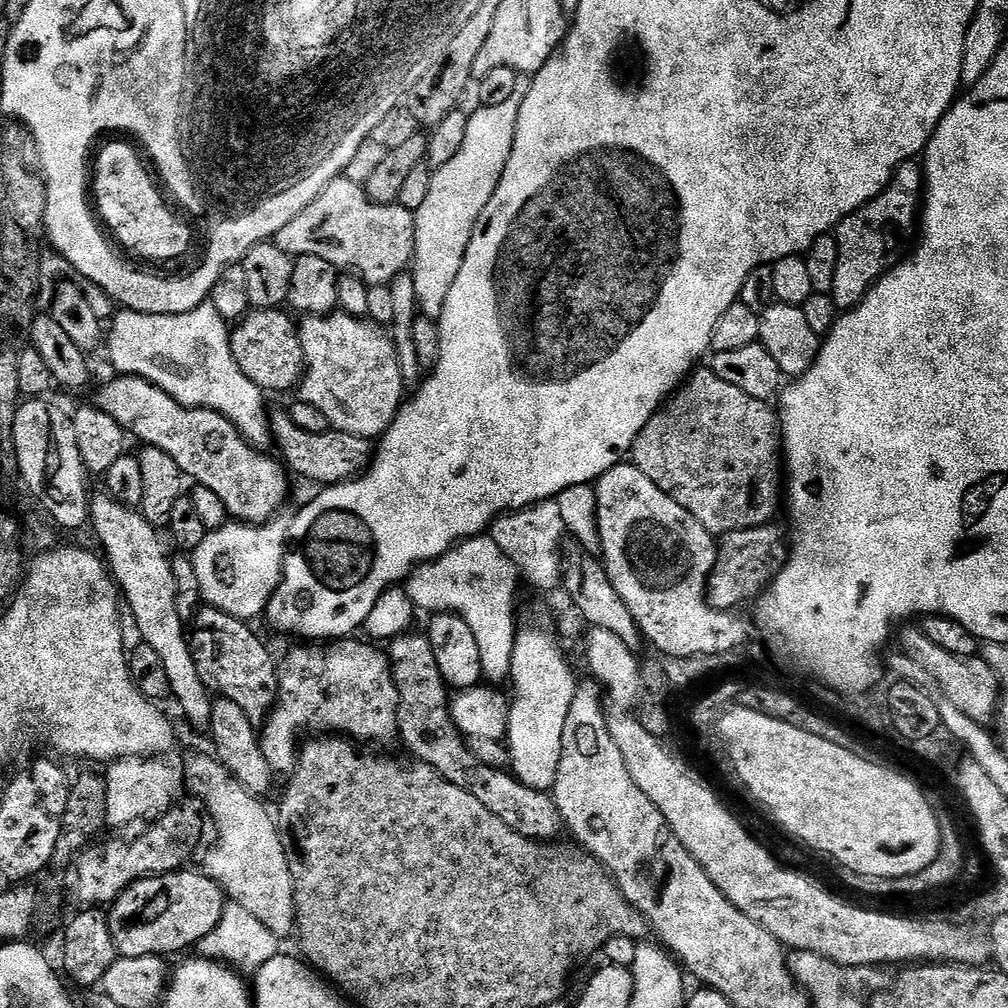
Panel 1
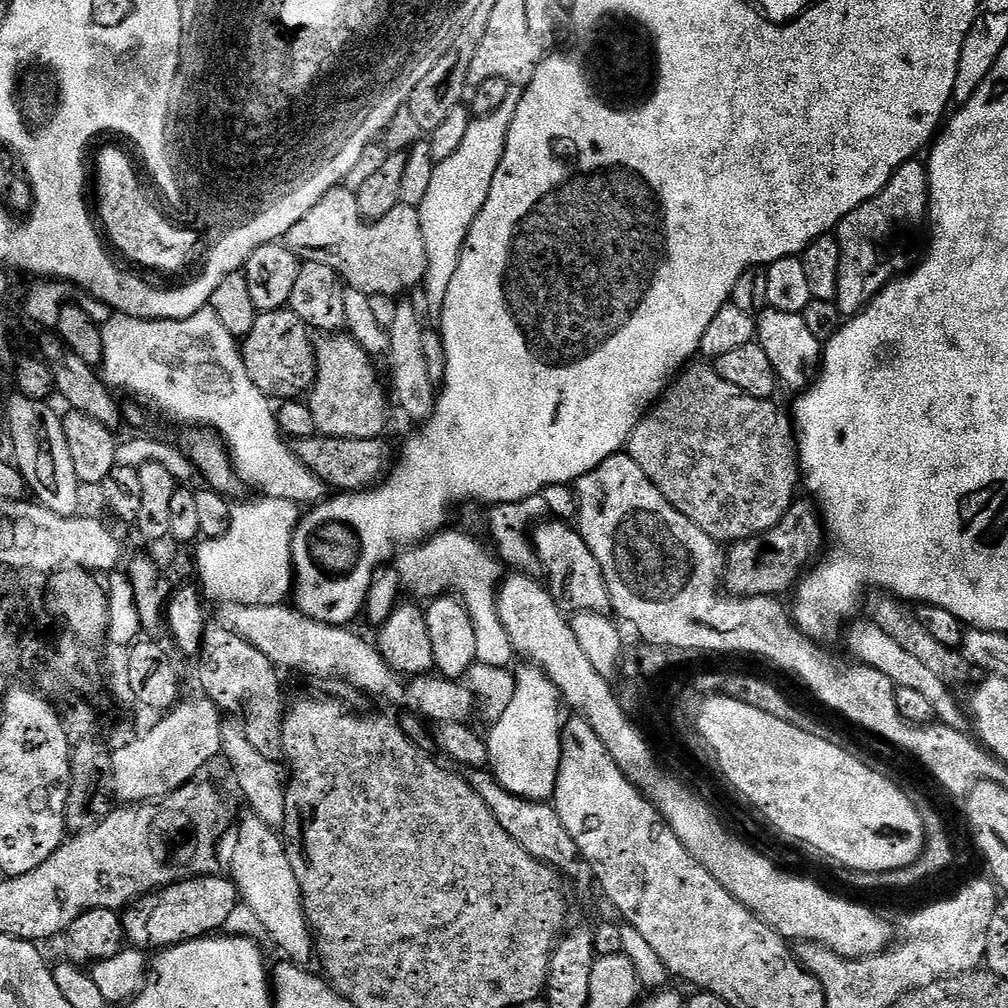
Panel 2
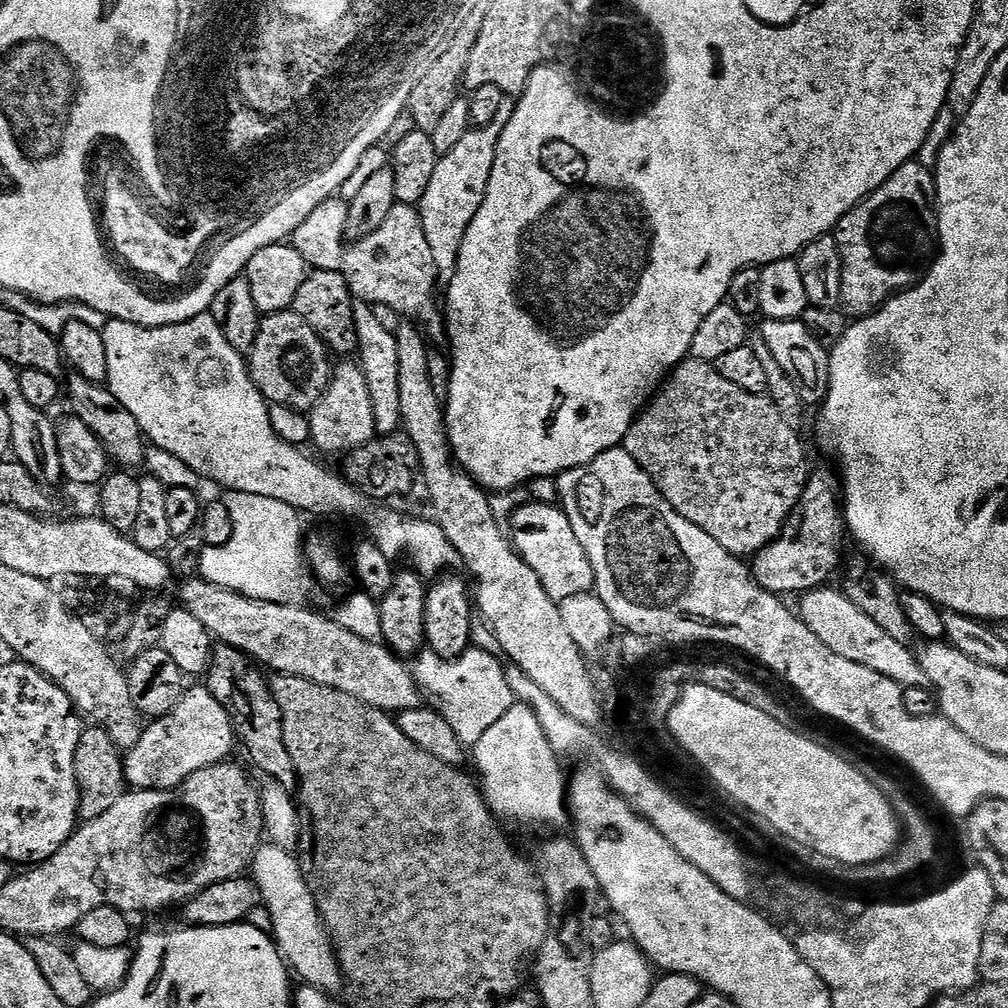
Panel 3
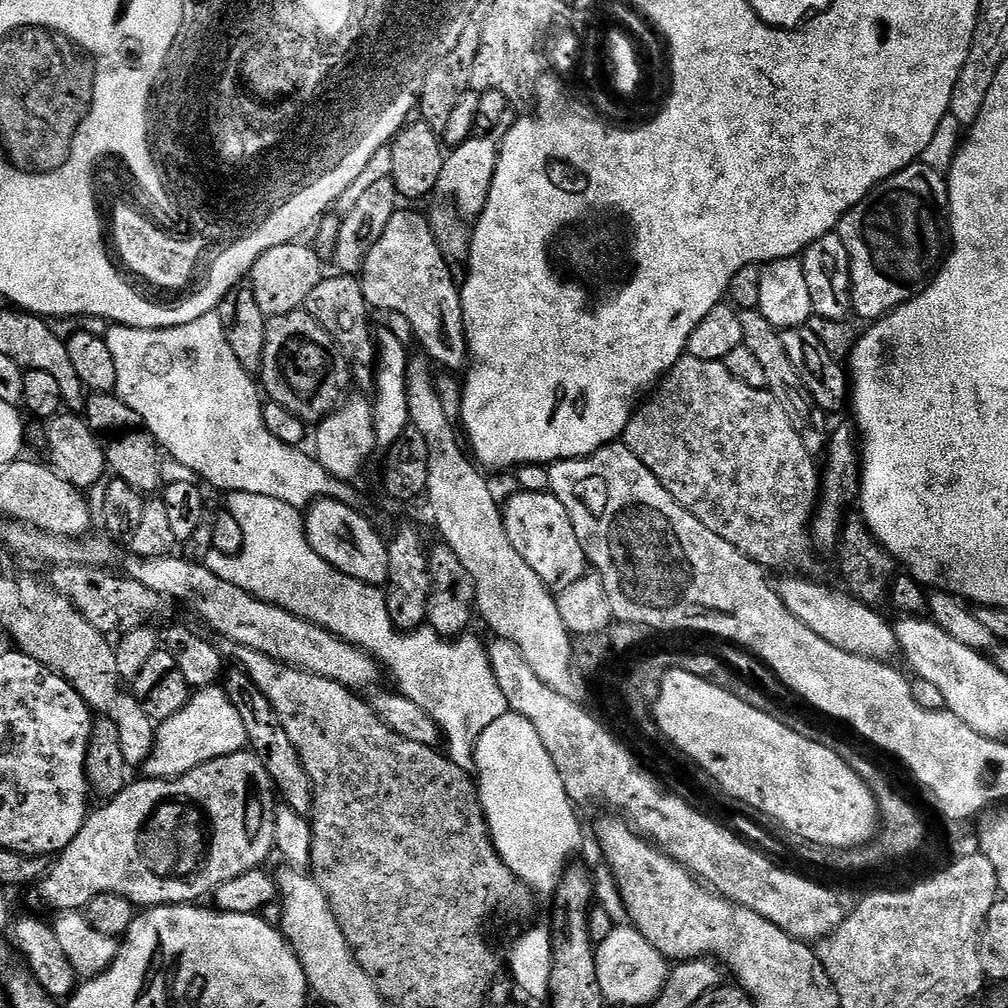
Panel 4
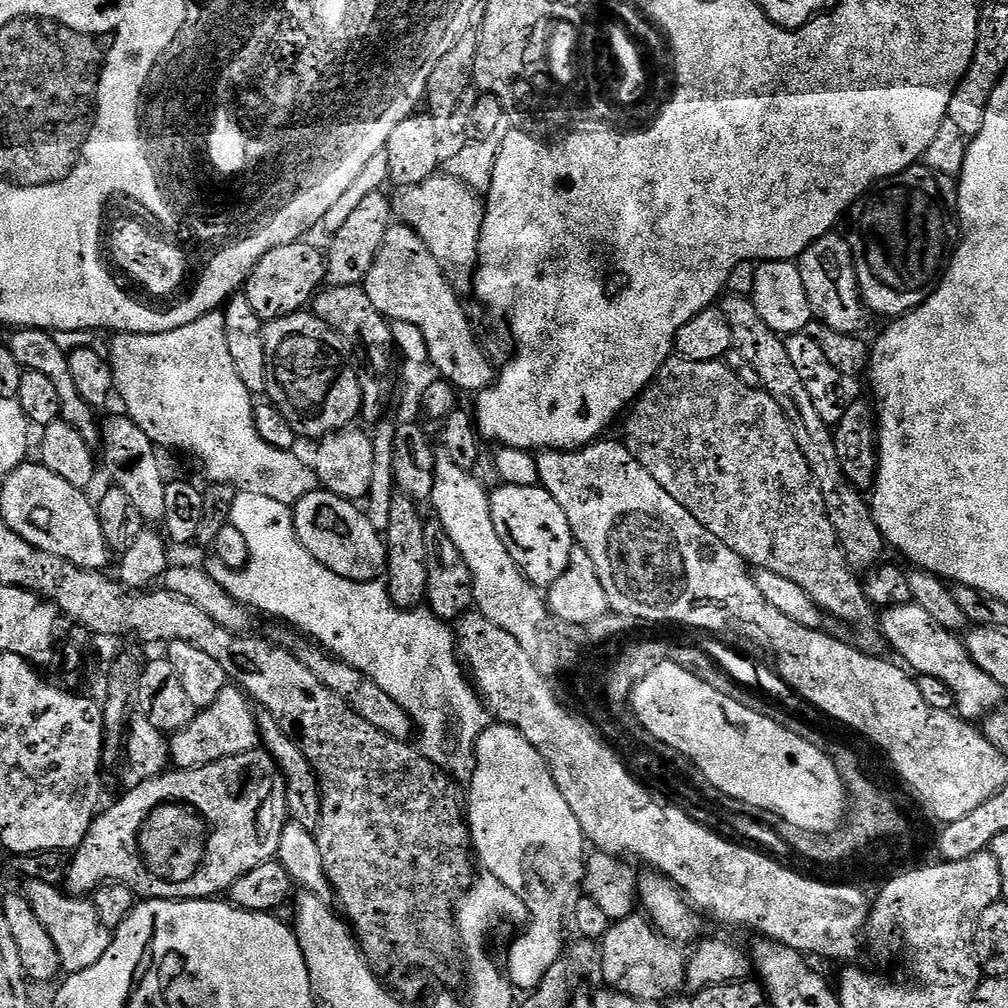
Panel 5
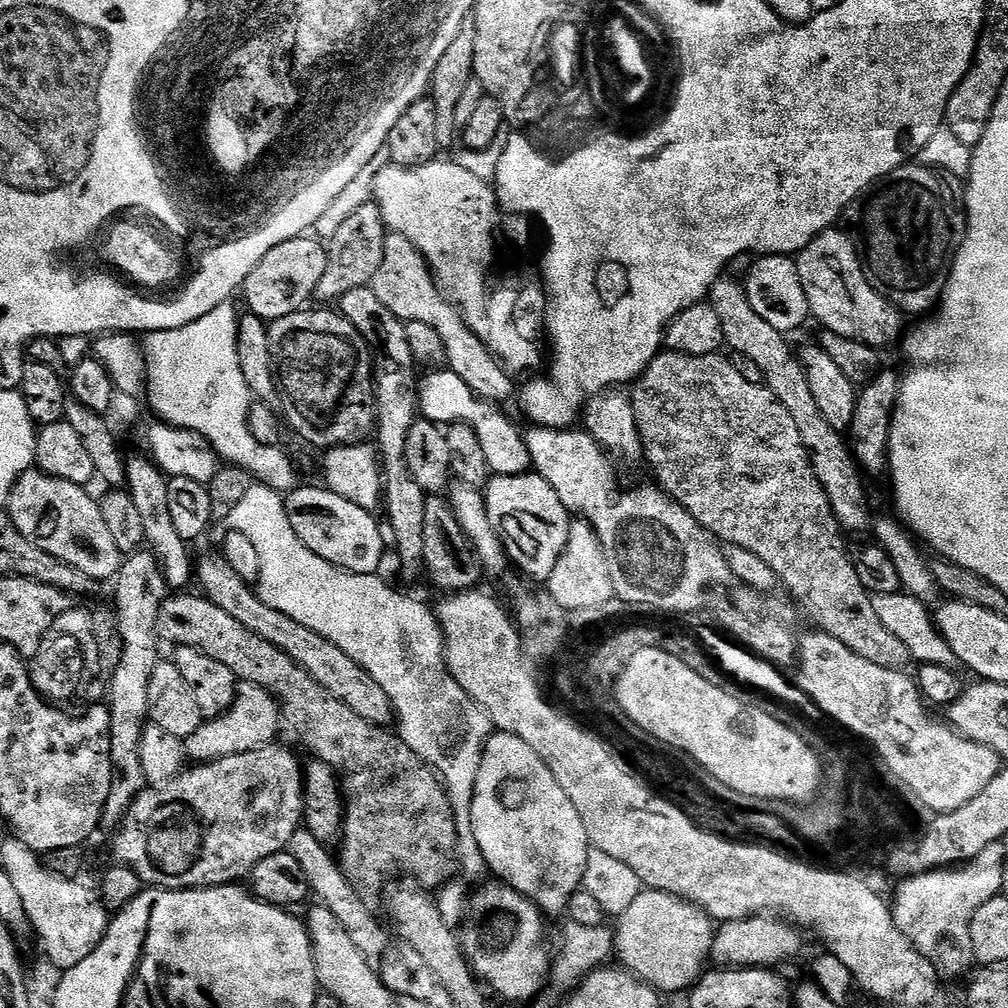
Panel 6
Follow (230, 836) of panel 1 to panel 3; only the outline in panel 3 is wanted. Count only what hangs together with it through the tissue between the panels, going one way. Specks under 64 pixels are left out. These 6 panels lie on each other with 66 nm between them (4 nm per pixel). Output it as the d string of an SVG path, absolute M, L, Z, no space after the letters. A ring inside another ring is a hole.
M271 842L261 843L252 857L250 876L254 881L263 908L270 914L270 932L276 941L280 955L293 973L301 976L309 988L320 988L329 994L336 994L342 983L340 964L336 960L336 950L328 935L324 920L316 905L314 894L300 868L300 860L289 849L280 848Z

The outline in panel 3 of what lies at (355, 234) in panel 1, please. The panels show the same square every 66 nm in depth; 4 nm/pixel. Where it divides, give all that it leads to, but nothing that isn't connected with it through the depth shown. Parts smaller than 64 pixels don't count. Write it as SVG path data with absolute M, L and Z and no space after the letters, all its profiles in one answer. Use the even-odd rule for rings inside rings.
M333 198L322 202L322 206L318 206L318 210L314 210L314 214L310 214L310 218L298 226L290 243L298 250L298 254L302 254L309 269L340 272L357 301L373 306L390 306L390 310L394 310L400 317L419 321L429 341L443 341L446 320L441 305L439 308L432 301L438 273L430 242L426 242L426 230L422 230L419 207L397 202L394 210L390 210L390 218L386 218L386 222L382 222L374 234L349 244L346 243L347 231L348 204Z

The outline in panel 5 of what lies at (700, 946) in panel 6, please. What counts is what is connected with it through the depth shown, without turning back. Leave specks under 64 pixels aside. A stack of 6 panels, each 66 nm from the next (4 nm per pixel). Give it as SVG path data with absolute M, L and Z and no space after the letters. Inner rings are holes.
M633 914L625 920L617 920L613 923L609 932L604 935L602 947L598 952L598 968L604 975L604 980L609 989L617 992L625 992L627 996L633 996L639 1000L655 1000L663 1002L667 996L675 994L679 988L685 987L684 965L686 963L685 953L680 953L681 945L661 936L656 930L655 924L644 914Z

